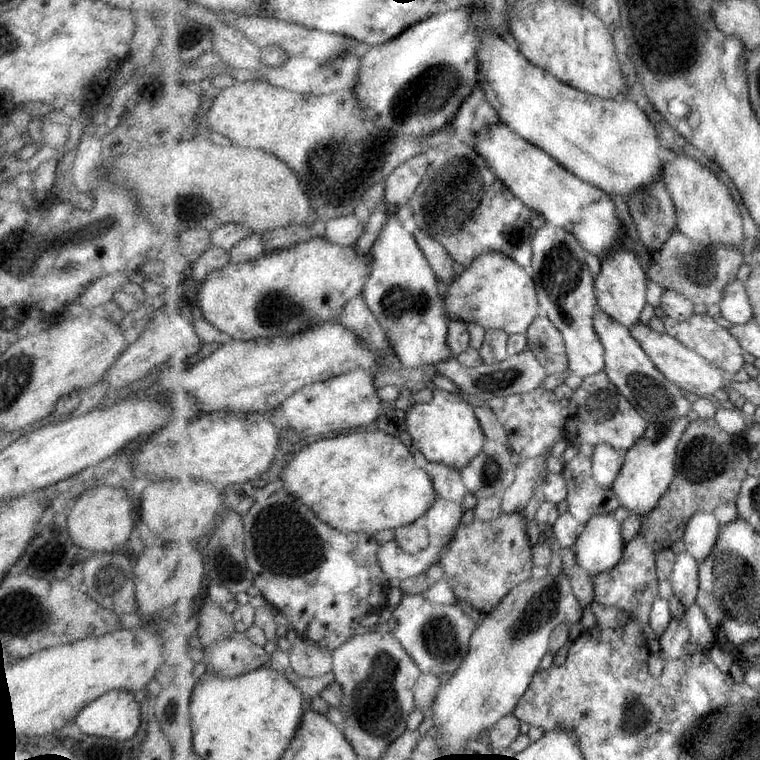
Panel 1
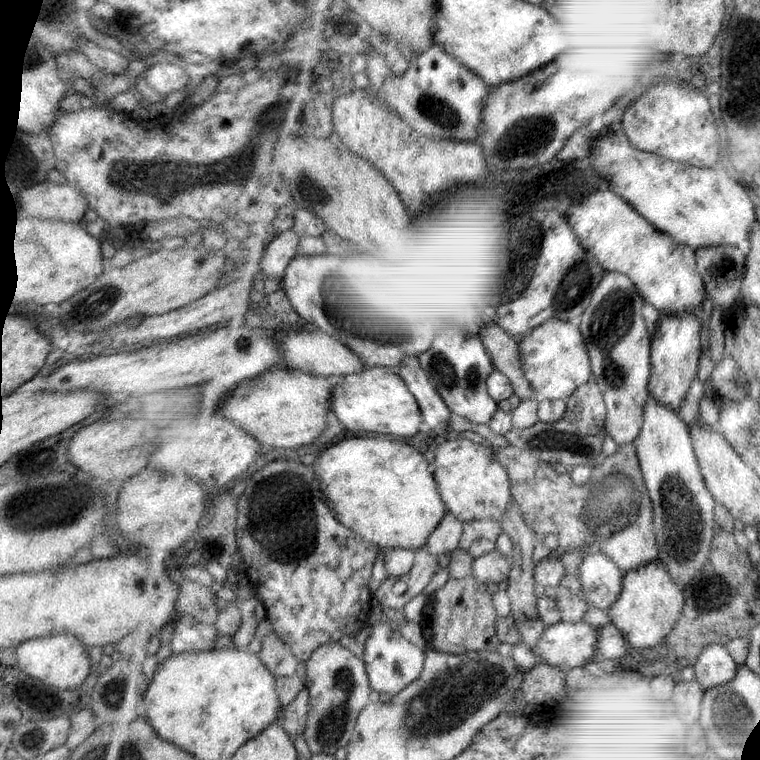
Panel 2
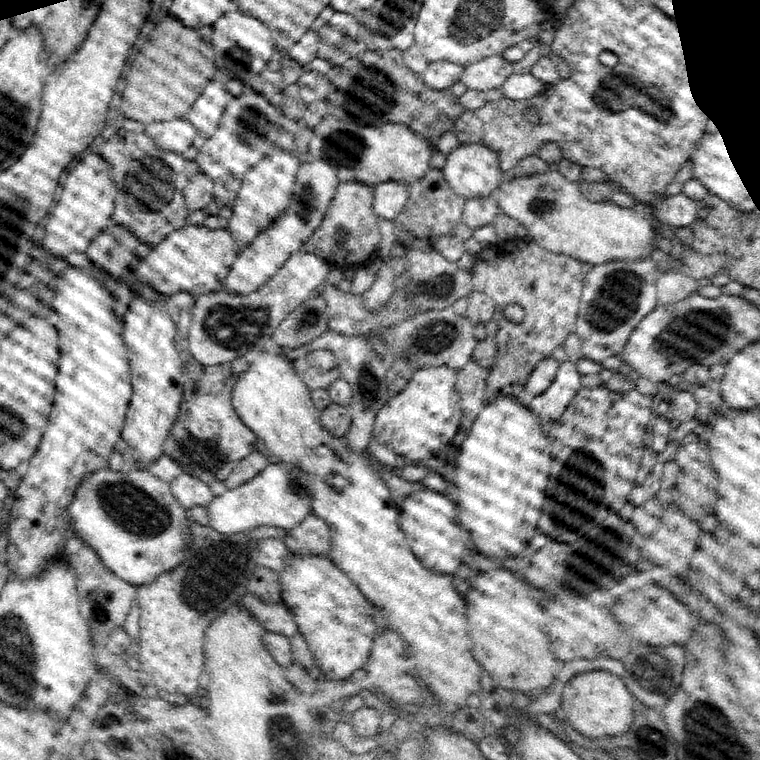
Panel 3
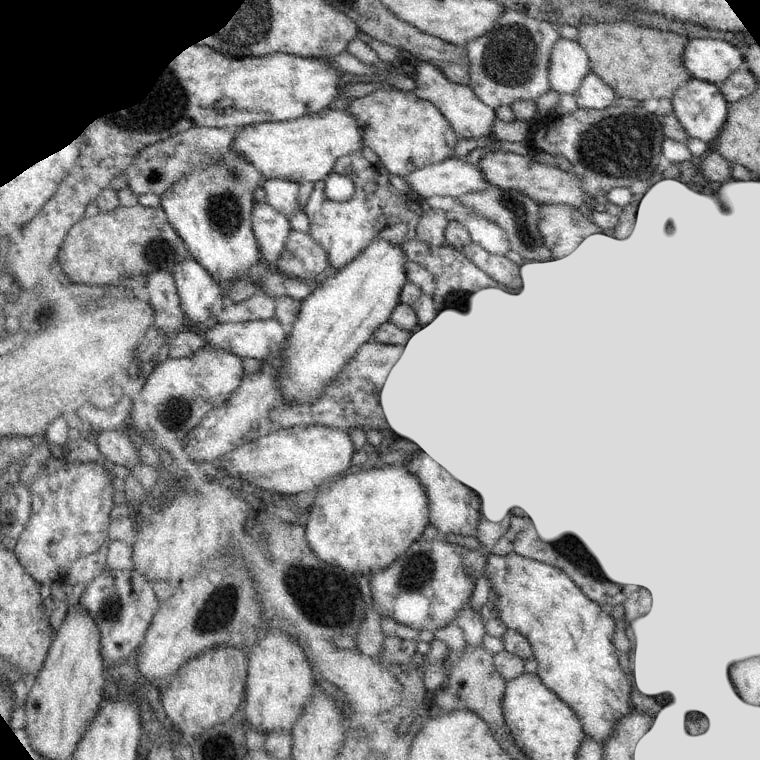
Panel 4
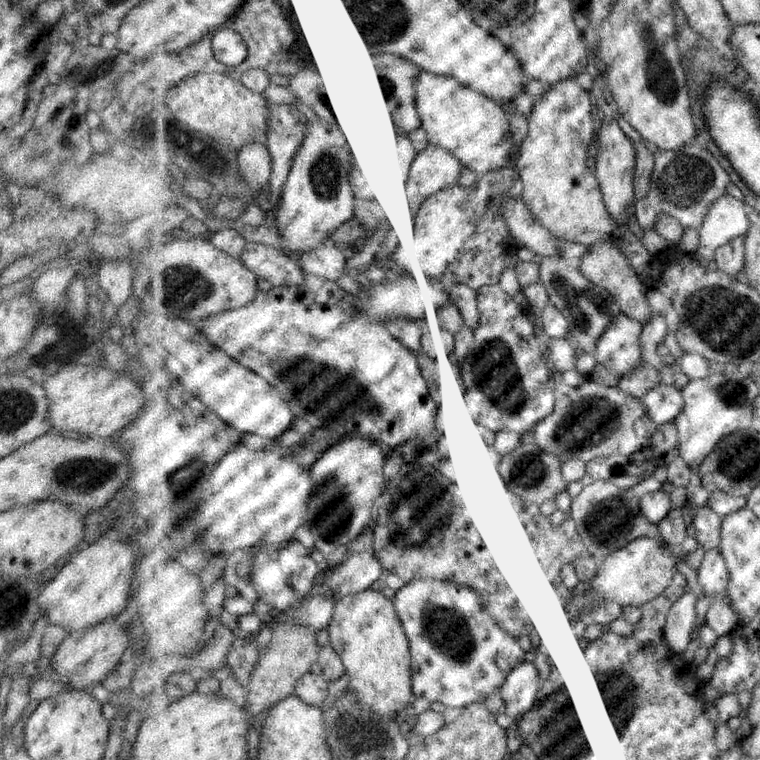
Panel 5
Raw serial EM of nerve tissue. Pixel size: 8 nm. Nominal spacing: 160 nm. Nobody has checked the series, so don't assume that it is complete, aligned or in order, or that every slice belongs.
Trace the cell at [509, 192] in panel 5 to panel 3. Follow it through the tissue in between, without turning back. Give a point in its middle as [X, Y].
[209, 433]

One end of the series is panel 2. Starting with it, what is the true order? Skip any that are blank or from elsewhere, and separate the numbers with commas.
2, 1, 3, 4, 5

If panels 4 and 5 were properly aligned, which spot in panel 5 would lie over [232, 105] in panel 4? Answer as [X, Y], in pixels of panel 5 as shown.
[456, 59]

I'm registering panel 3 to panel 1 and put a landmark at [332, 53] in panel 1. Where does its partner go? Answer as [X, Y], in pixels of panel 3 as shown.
[102, 590]

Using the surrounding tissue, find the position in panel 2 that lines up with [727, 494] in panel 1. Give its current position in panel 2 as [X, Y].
[735, 632]

